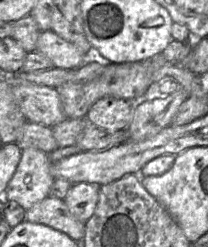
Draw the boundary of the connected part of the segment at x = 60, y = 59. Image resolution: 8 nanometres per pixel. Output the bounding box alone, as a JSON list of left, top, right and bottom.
[36,31,87,69]

